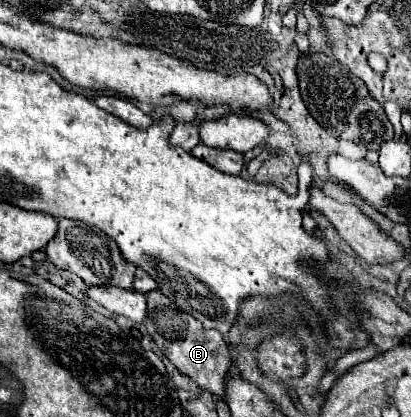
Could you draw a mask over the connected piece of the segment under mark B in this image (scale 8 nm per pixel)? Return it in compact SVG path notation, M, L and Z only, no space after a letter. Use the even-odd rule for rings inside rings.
M153 290L147 294L147 318L145 328L159 346L159 350L171 360L171 364L195 380L199 388L223 396L223 380L227 376L227 370L231 366L231 356L227 354L227 344L219 344L221 334L215 330L205 330L201 322L197 322L191 314L185 314L183 310L177 310L173 306L173 300L163 296L159 290Z

